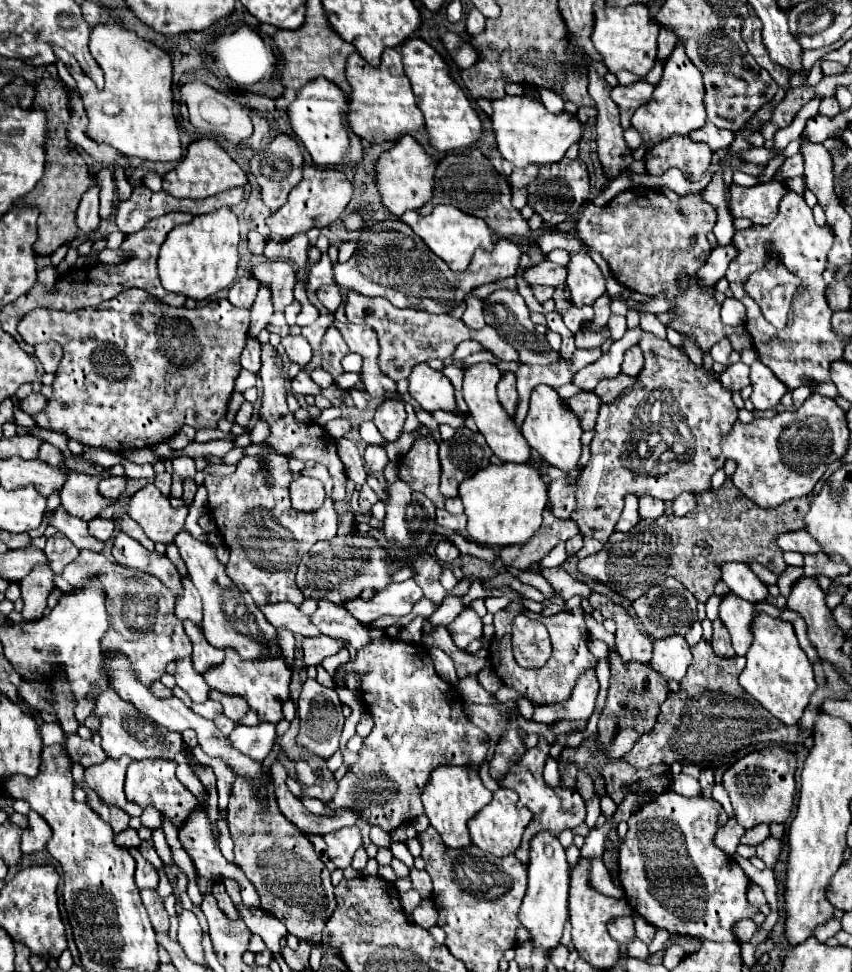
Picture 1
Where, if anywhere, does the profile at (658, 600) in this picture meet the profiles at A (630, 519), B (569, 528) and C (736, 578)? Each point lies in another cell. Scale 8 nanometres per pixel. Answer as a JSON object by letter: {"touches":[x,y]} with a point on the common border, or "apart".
{"A":"apart","B":"apart","C":"apart"}

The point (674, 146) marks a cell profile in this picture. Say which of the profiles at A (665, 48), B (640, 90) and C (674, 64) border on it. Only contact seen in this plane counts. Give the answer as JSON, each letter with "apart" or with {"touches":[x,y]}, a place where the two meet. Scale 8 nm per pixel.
{"A":"apart","B":"apart","C":{"touches":[670,136]}}

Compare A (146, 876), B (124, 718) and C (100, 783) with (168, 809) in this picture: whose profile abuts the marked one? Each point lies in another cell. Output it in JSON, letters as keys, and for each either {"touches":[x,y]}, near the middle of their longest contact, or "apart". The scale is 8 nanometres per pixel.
{"A":"apart","B":{"touches":[152,758]},"C":{"touches":[124,791]}}

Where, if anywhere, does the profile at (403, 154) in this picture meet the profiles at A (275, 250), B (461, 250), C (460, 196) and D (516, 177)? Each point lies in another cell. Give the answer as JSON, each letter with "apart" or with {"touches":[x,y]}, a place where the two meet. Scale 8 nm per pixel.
{"A":"apart","B":{"touches":[403,214]},"C":{"touches":[433,188]},"D":"apart"}

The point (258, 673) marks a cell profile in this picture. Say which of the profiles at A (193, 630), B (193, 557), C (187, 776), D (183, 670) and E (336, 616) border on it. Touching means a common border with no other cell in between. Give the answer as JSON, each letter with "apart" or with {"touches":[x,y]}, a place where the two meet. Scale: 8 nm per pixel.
{"A":{"touches":[218,663]},"B":{"touches":[251,658]},"C":"apart","D":{"touches":[206,682]},"E":"apart"}

